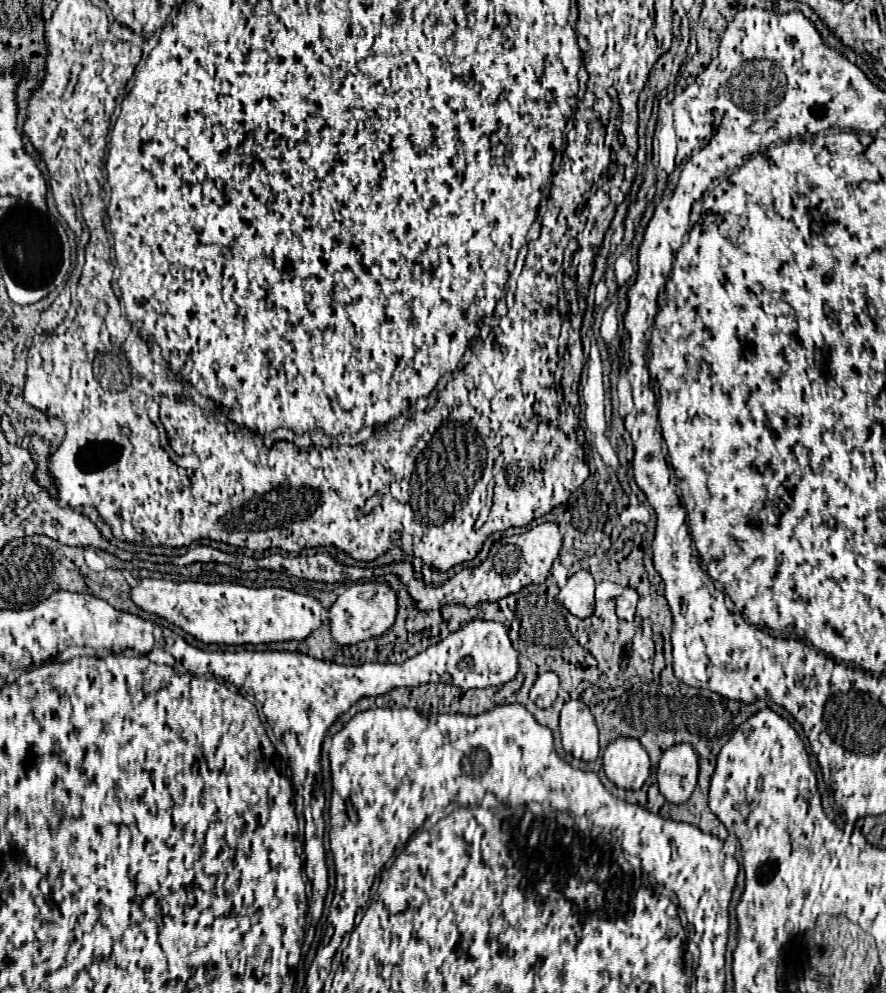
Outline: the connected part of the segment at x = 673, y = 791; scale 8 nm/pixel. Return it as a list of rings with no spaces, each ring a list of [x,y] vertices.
[[[678,743],[664,751],[658,765],[658,785],[668,803],[684,803],[698,781],[698,755],[688,743]]]

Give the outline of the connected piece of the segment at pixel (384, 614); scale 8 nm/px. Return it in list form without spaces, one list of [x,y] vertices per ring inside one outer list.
[[[354,583],[342,595],[338,595],[336,603],[330,607],[330,623],[332,623],[332,637],[340,645],[360,643],[364,639],[378,637],[386,633],[398,613],[398,597],[396,591],[382,583]]]

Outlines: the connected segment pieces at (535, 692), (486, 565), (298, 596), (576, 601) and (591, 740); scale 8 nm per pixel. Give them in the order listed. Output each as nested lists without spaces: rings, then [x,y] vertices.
[[[546,671],[542,673],[534,687],[530,689],[530,699],[540,707],[540,709],[546,709],[550,707],[554,701],[556,701],[556,695],[558,695],[558,675],[552,673],[552,671]]]
[[[540,523],[526,533],[512,535],[512,537],[506,537],[506,535],[500,537],[498,541],[494,541],[488,557],[478,567],[462,569],[458,575],[446,579],[442,585],[430,585],[428,589],[426,583],[410,581],[406,587],[412,599],[416,601],[416,607],[422,611],[440,609],[446,603],[464,603],[472,607],[482,601],[496,601],[510,593],[518,593],[528,583],[542,583],[554,559],[558,557],[560,547],[562,547],[562,535],[558,531],[558,525]]]
[[[142,579],[138,585],[130,587],[130,597],[140,609],[168,619],[198,641],[218,645],[258,645],[290,639],[304,641],[322,625],[324,611],[320,601],[310,595],[282,587],[254,589],[238,583]]]
[[[590,571],[574,573],[560,589],[558,599],[576,617],[584,619],[594,613],[594,579]]]
[[[568,699],[560,711],[560,733],[562,747],[580,761],[596,761],[598,749],[598,729],[590,715],[590,709],[582,701]]]

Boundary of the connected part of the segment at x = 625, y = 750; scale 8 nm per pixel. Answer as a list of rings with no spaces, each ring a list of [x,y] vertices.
[[[618,737],[610,741],[602,753],[606,777],[622,789],[640,789],[650,775],[650,759],[632,737]]]

